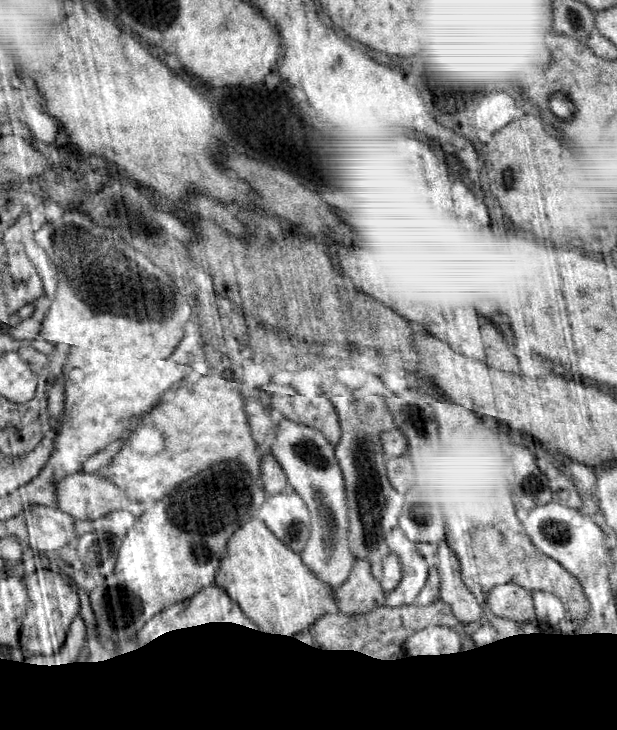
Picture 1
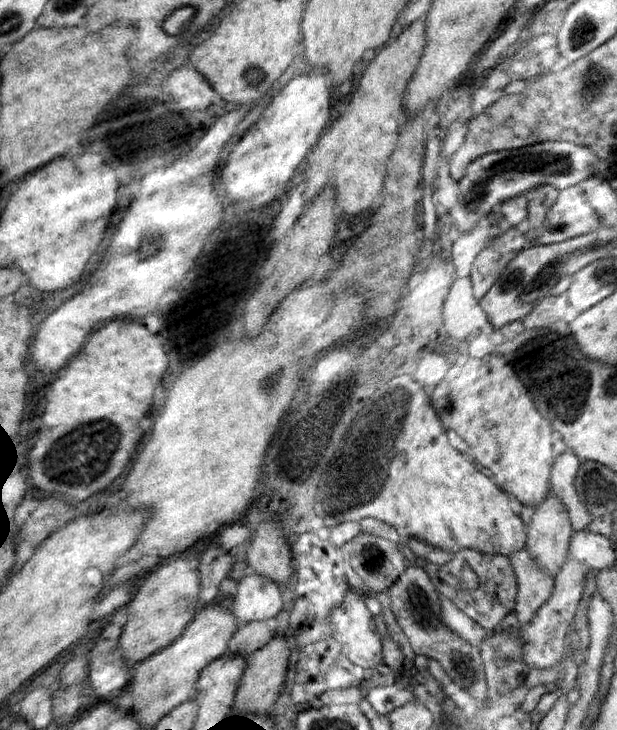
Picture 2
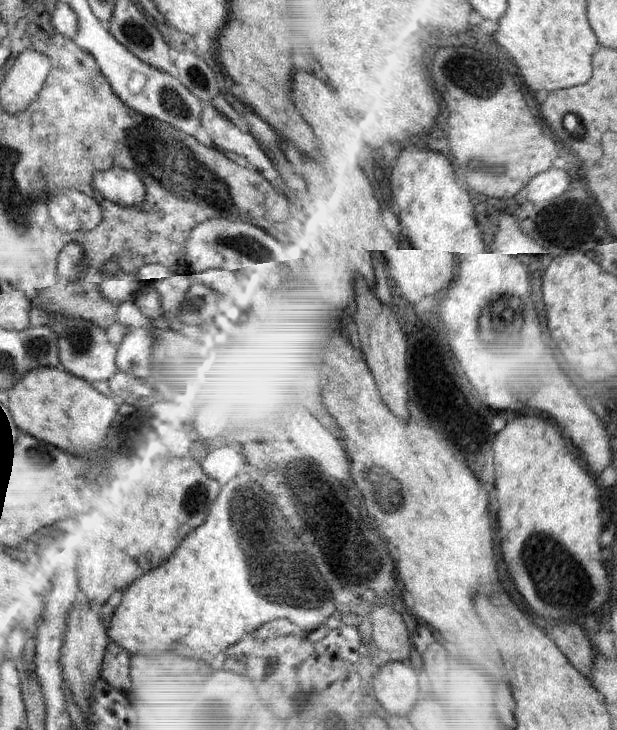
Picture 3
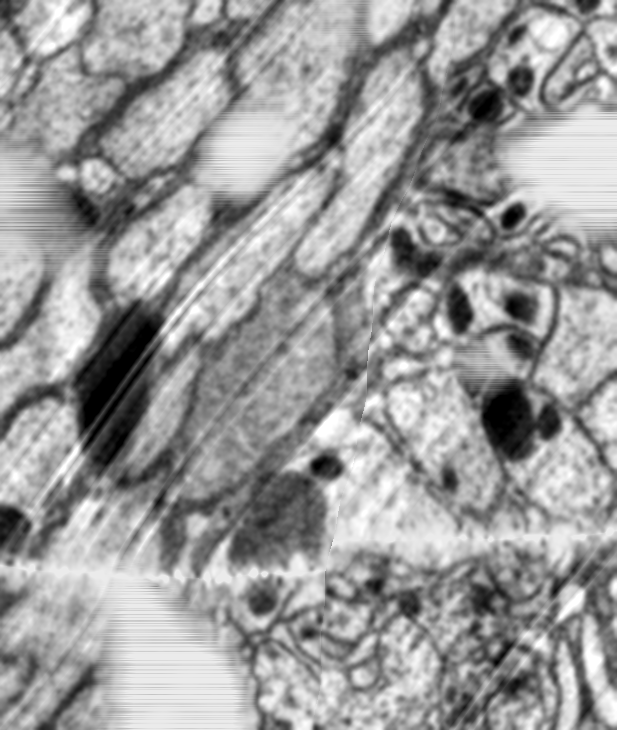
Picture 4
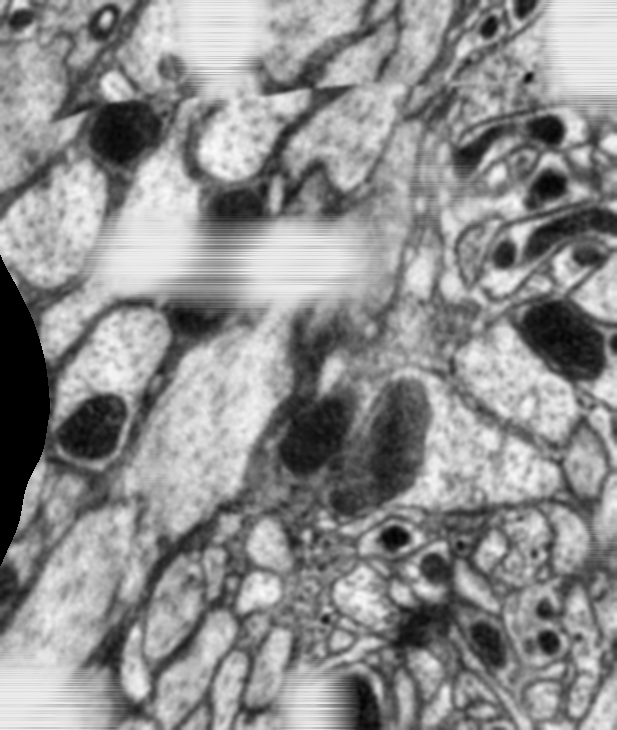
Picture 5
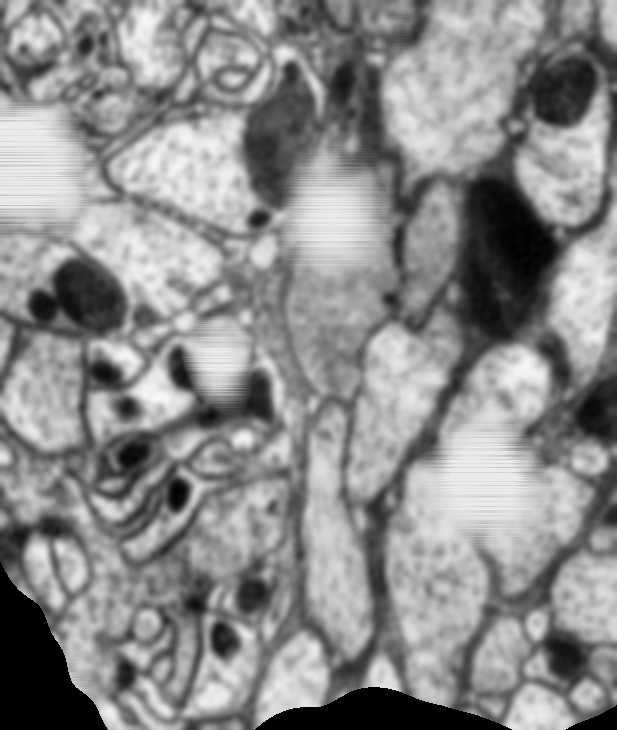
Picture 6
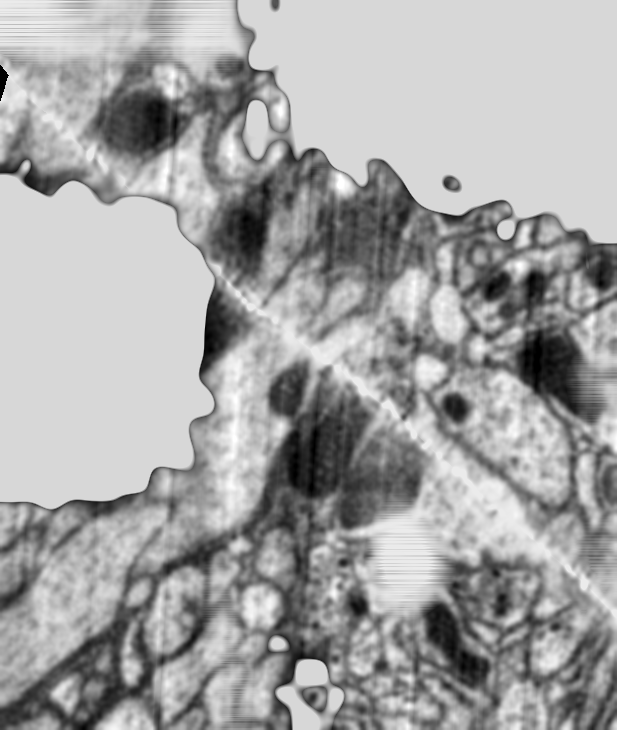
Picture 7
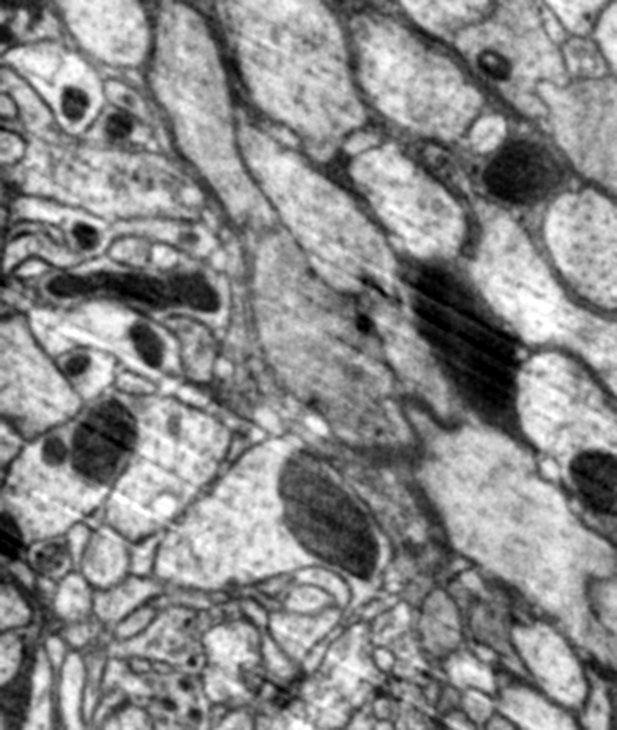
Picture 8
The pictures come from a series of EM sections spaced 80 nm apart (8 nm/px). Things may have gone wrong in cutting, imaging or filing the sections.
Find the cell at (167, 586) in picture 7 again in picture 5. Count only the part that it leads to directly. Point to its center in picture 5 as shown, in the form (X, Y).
(175, 605)

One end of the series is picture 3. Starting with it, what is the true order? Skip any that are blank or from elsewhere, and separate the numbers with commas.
3, 7, 2, 5, 1, 8, 6, 4

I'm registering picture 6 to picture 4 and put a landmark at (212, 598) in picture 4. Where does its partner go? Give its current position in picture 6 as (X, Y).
(335, 59)

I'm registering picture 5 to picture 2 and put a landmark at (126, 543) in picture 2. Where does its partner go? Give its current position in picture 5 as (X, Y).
(141, 522)

